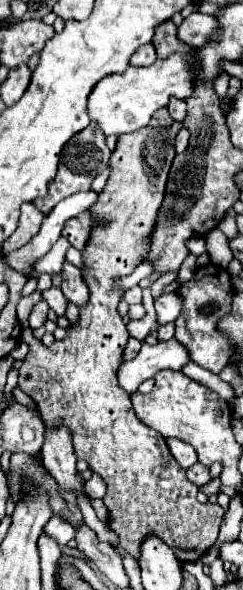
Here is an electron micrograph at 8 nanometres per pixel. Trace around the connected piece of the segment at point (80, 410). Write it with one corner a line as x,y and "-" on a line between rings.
174,122
170,128
140,128
136,132
124,134
118,138
118,144
110,158
110,178
100,192
100,200
92,204
90,212
94,216
94,230
90,232
88,244
82,250
82,276
88,284
90,298
84,308
80,308
78,322
68,328
68,334
62,340
56,340
52,346
44,346
40,340
32,336
32,330
22,330
22,340
30,346
28,356
22,362
18,386
26,392
38,408
42,410
42,418
46,426
66,424
74,438
74,452
80,460
86,460
90,470
100,474
106,482
106,496
102,498
108,508
108,526
118,536
118,554
130,554
138,560
140,544
146,536
158,536
170,548
180,550
196,550
202,556
218,538
220,522
224,510
220,504
206,506
196,500
198,488
186,478
186,472
176,464
170,456
164,436
156,430
142,424
130,404
130,394
118,388
116,370
122,364
122,352
128,342
128,332
122,316
116,306
124,296
124,288
116,284
116,278
132,274
132,270
148,256
150,240
154,232
154,224
158,218
160,204
166,192
168,170
174,160
174,138
182,128
180,122

